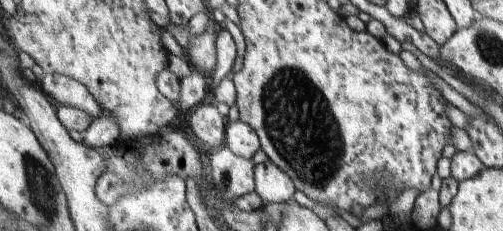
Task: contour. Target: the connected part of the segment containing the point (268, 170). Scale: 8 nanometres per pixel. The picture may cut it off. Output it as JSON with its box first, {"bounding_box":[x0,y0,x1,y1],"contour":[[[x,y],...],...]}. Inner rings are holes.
{"bounding_box":[255,159,297,204],"contour":[[[271,159],[255,164],[255,192],[268,204],[279,204],[293,198],[297,187],[287,173],[283,173]]]}

